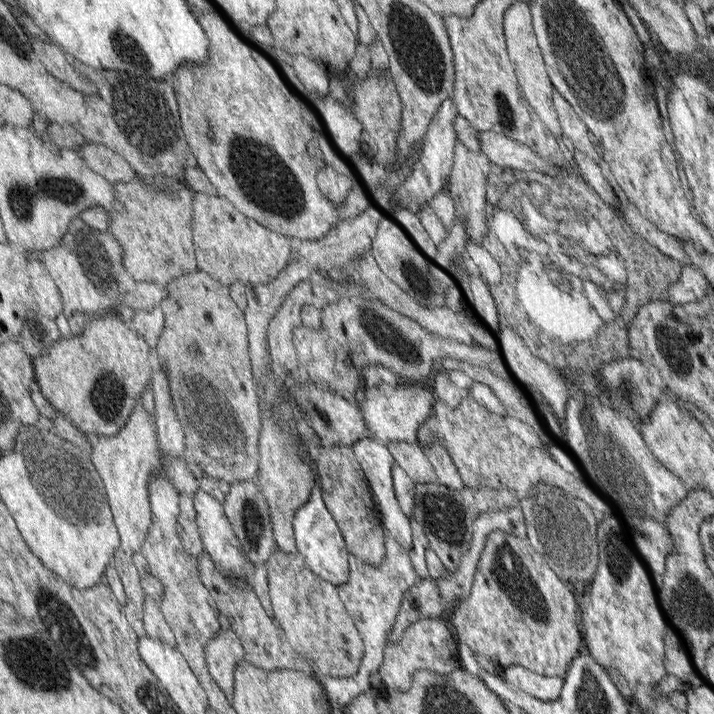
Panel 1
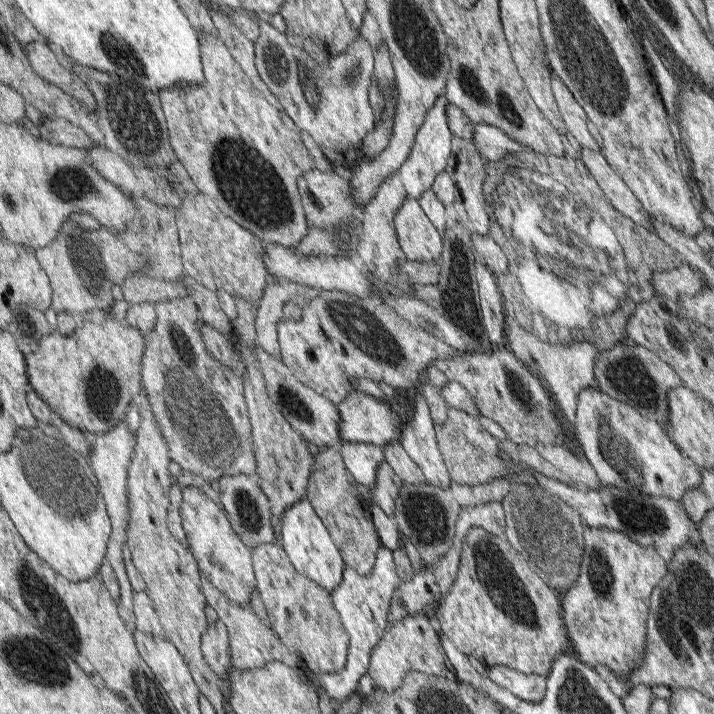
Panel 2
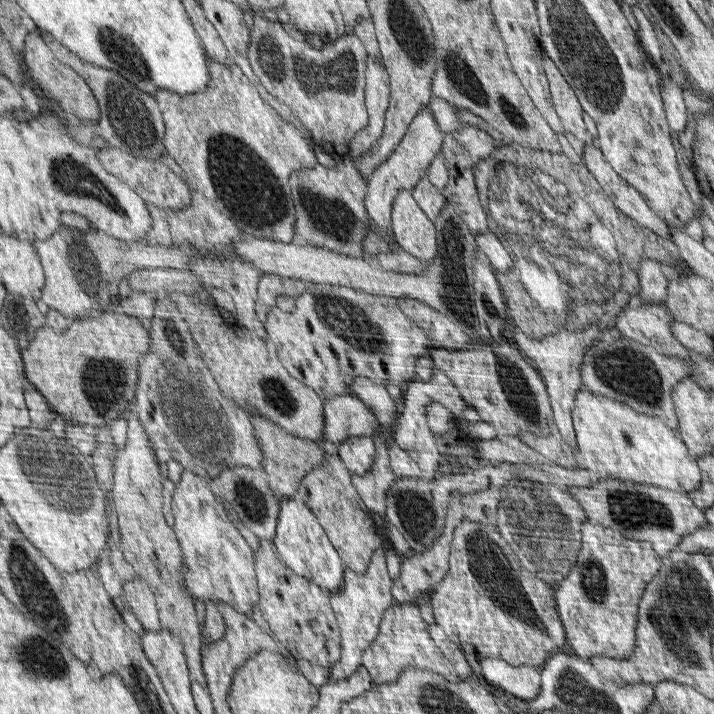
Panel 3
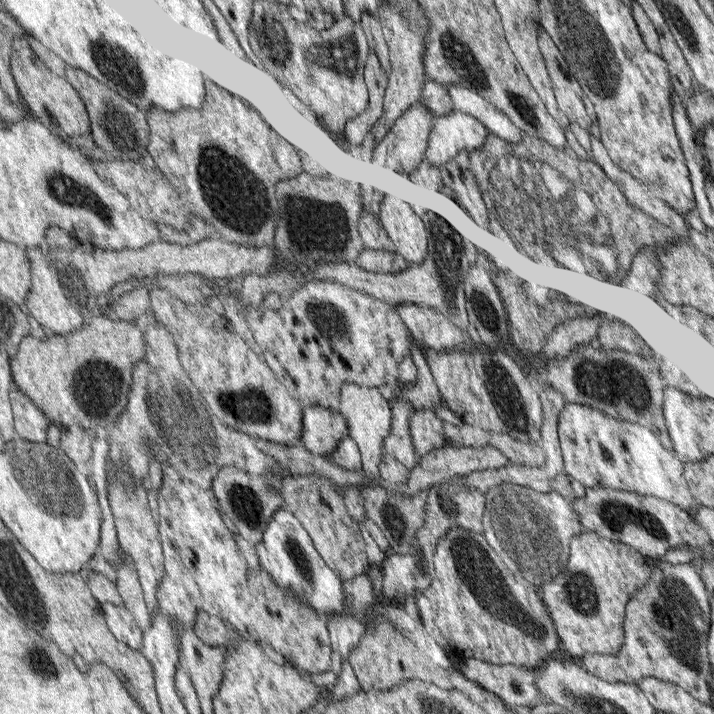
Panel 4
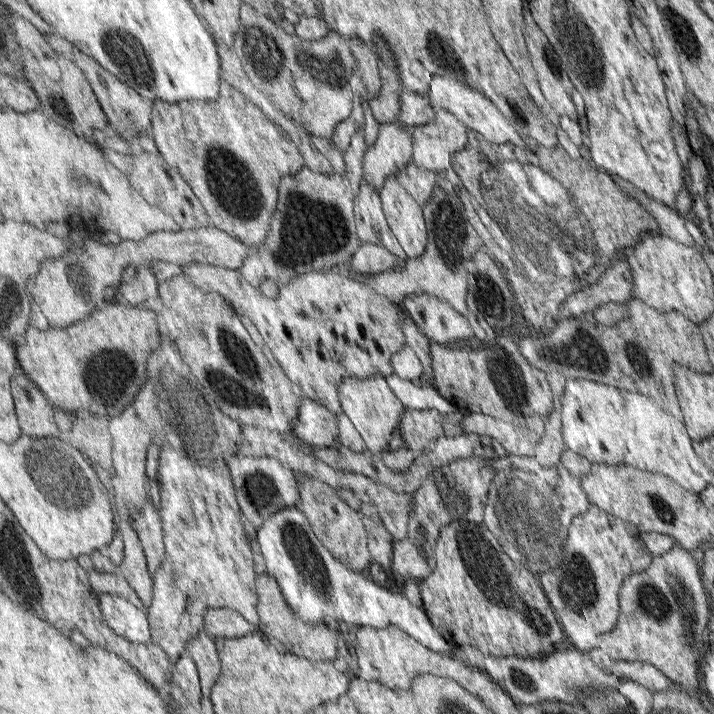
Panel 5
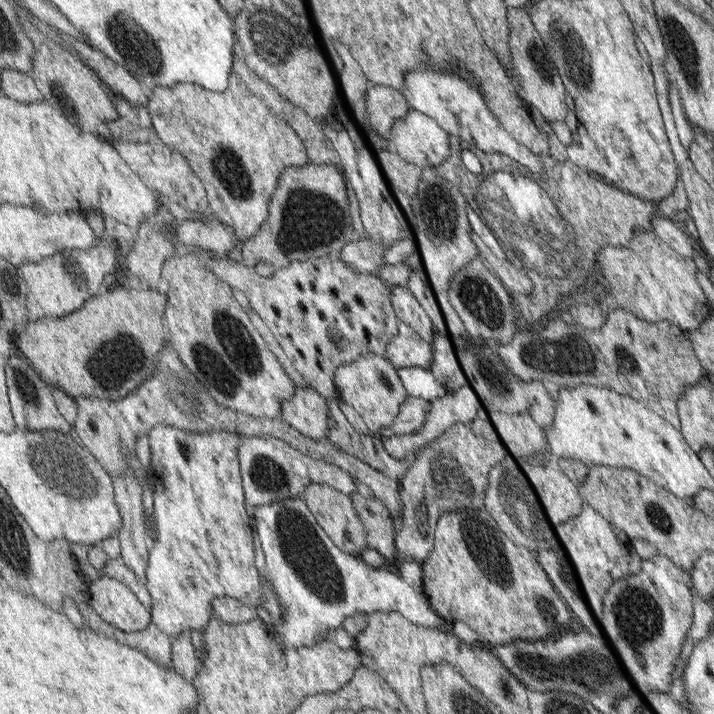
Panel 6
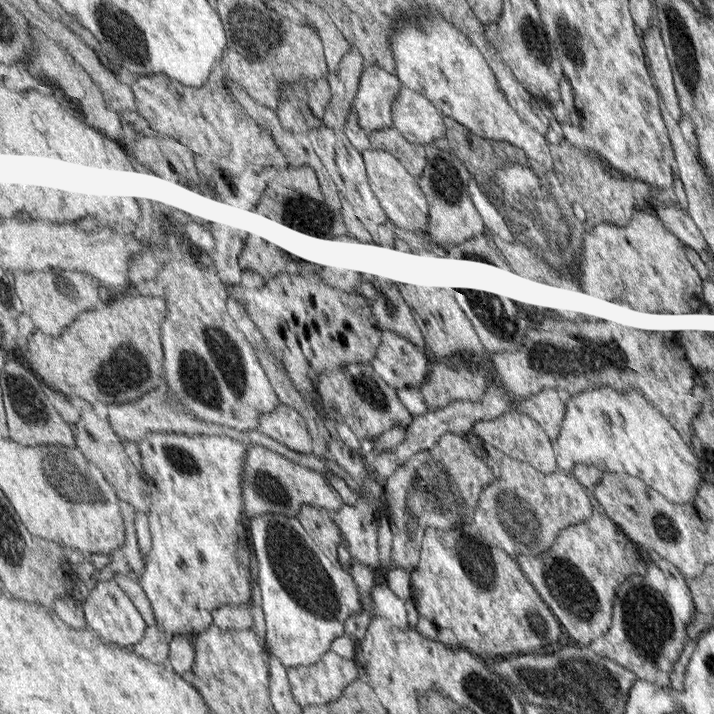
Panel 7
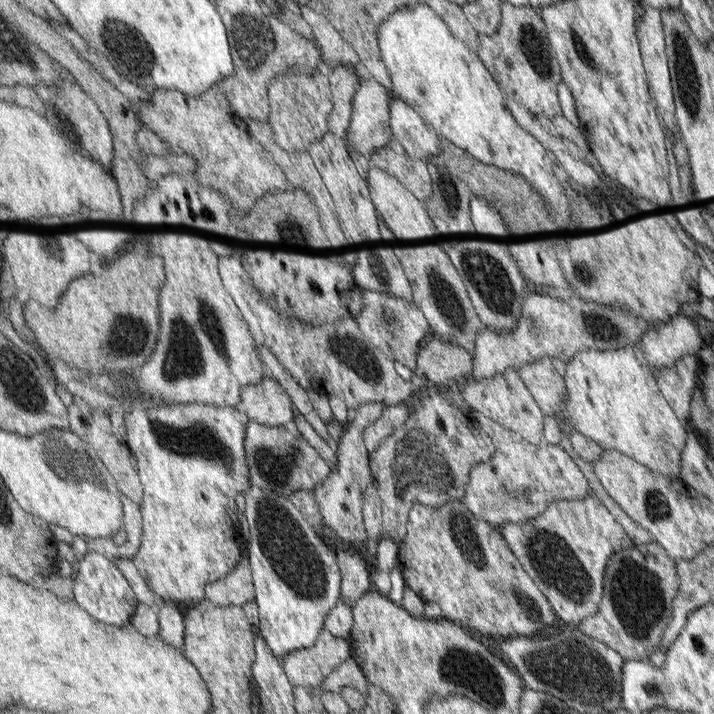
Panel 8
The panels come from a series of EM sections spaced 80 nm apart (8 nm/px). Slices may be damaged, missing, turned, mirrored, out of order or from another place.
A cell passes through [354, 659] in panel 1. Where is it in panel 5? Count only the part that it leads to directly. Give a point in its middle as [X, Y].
[320, 643]

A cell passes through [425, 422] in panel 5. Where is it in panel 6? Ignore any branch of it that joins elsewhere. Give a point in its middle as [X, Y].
[412, 419]

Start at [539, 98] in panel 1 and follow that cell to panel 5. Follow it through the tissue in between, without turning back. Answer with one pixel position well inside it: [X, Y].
[504, 10]

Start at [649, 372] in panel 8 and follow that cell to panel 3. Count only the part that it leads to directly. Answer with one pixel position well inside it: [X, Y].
[613, 441]

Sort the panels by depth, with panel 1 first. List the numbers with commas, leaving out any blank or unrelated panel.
1, 2, 3, 4, 5, 6, 7, 8

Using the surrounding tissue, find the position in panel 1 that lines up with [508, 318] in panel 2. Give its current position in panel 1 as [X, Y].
[499, 324]

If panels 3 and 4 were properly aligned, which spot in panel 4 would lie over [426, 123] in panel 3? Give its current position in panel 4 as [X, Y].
[433, 113]

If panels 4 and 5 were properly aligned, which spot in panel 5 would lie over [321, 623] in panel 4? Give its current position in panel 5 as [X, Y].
[330, 619]

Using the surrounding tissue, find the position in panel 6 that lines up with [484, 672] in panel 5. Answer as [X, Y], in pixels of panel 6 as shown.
[493, 661]

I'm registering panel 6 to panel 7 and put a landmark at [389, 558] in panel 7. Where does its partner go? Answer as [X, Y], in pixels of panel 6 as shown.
[393, 541]

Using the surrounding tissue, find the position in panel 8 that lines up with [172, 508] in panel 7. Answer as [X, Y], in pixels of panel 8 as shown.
[167, 492]

